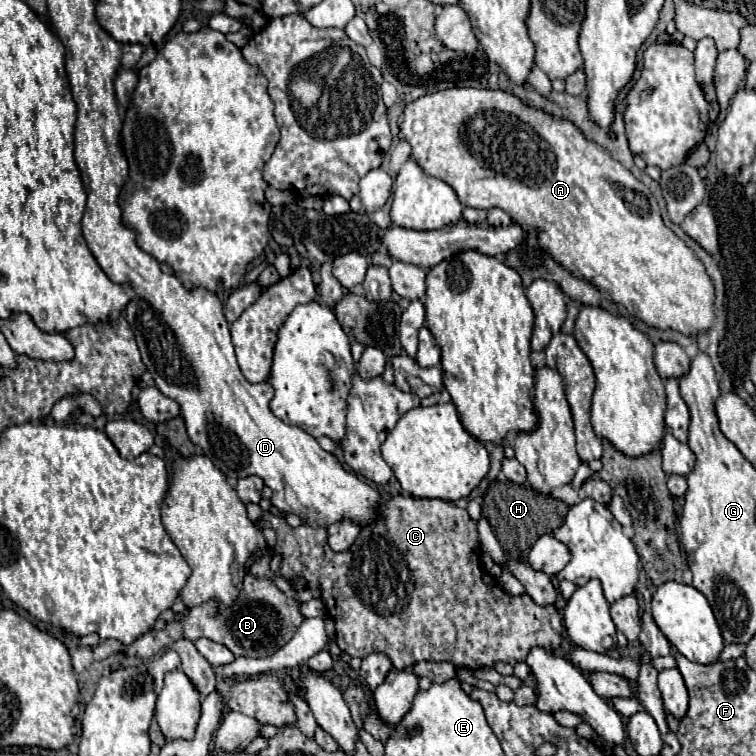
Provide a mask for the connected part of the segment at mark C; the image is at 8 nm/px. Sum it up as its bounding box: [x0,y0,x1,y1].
[256,497,564,671]

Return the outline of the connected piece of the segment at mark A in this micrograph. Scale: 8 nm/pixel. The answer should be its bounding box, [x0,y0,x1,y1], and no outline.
[400,87,714,337]

